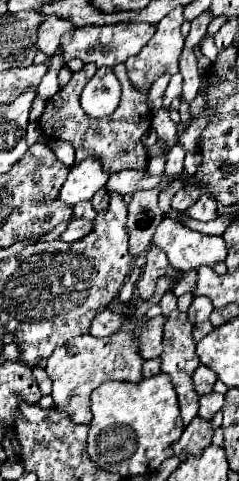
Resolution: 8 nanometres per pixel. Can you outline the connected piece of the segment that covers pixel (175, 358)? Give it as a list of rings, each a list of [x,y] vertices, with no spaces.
[[[166,293],[160,301],[160,307],[162,307],[162,315],[168,319],[166,327],[164,327],[164,351],[160,355],[162,359],[162,373],[170,375],[172,383],[174,383],[174,389],[178,393],[178,403],[180,403],[180,415],[182,415],[182,421],[184,425],[190,425],[190,421],[198,415],[198,393],[194,391],[194,385],[192,385],[192,373],[194,373],[194,367],[200,365],[200,359],[196,355],[196,345],[194,345],[194,339],[192,339],[192,323],[188,321],[188,315],[178,311],[176,307],[176,297],[172,293]]]

